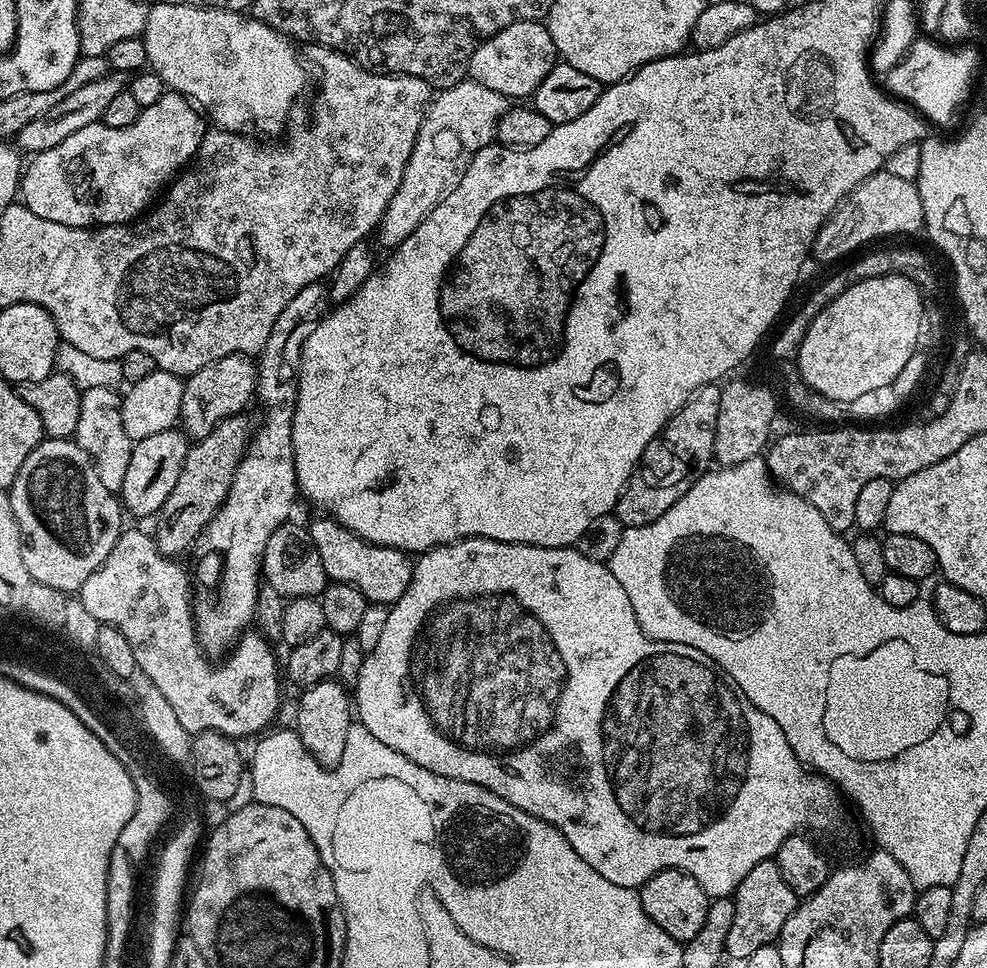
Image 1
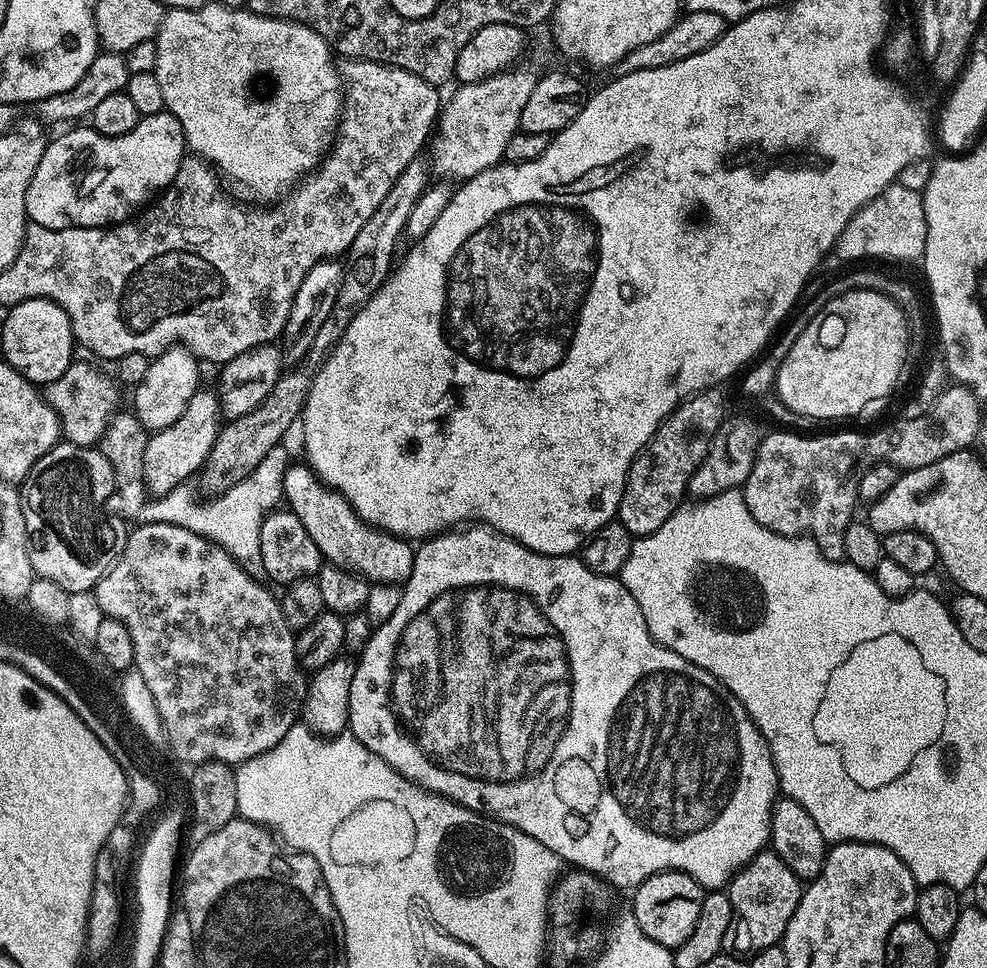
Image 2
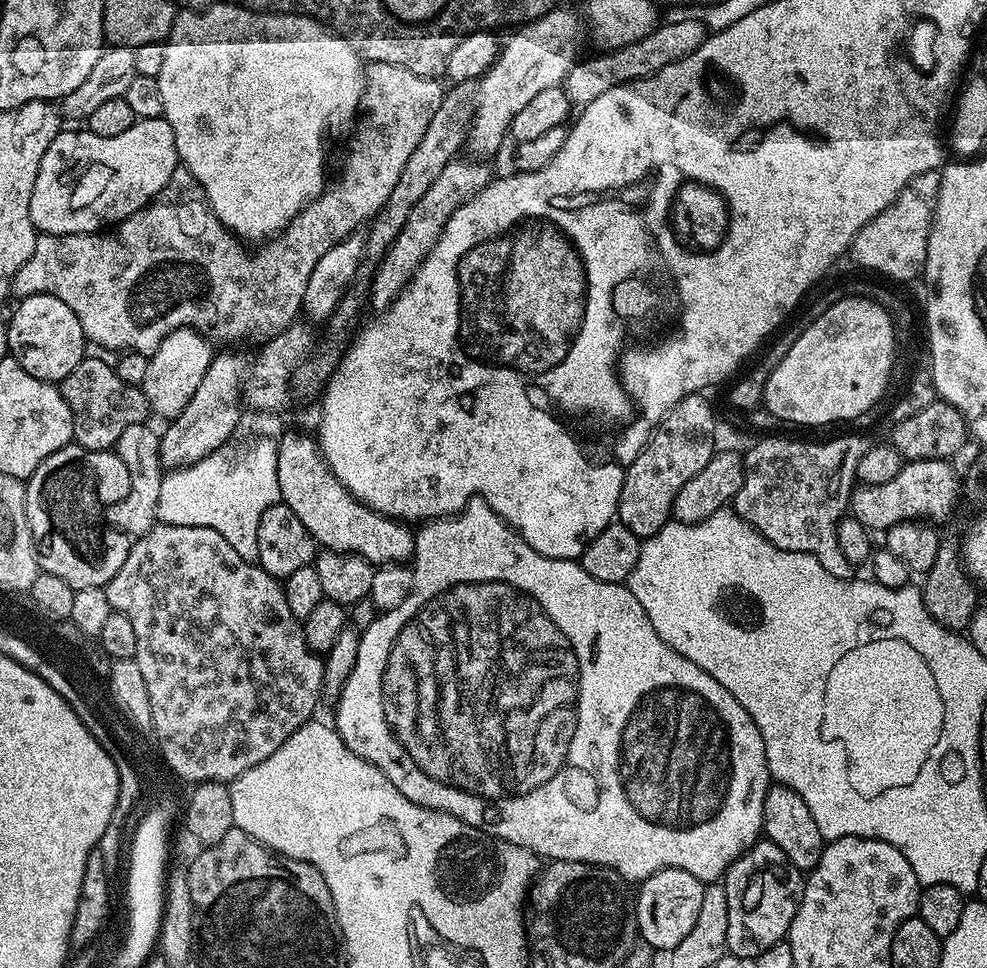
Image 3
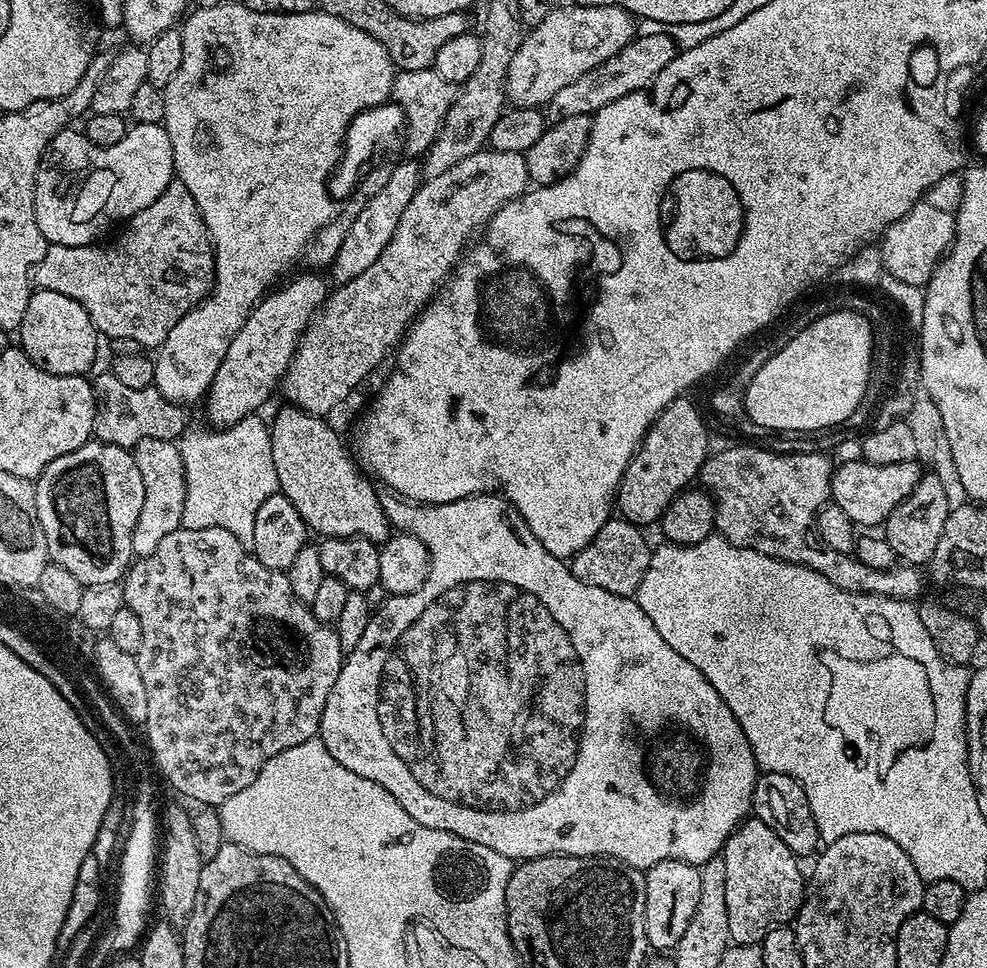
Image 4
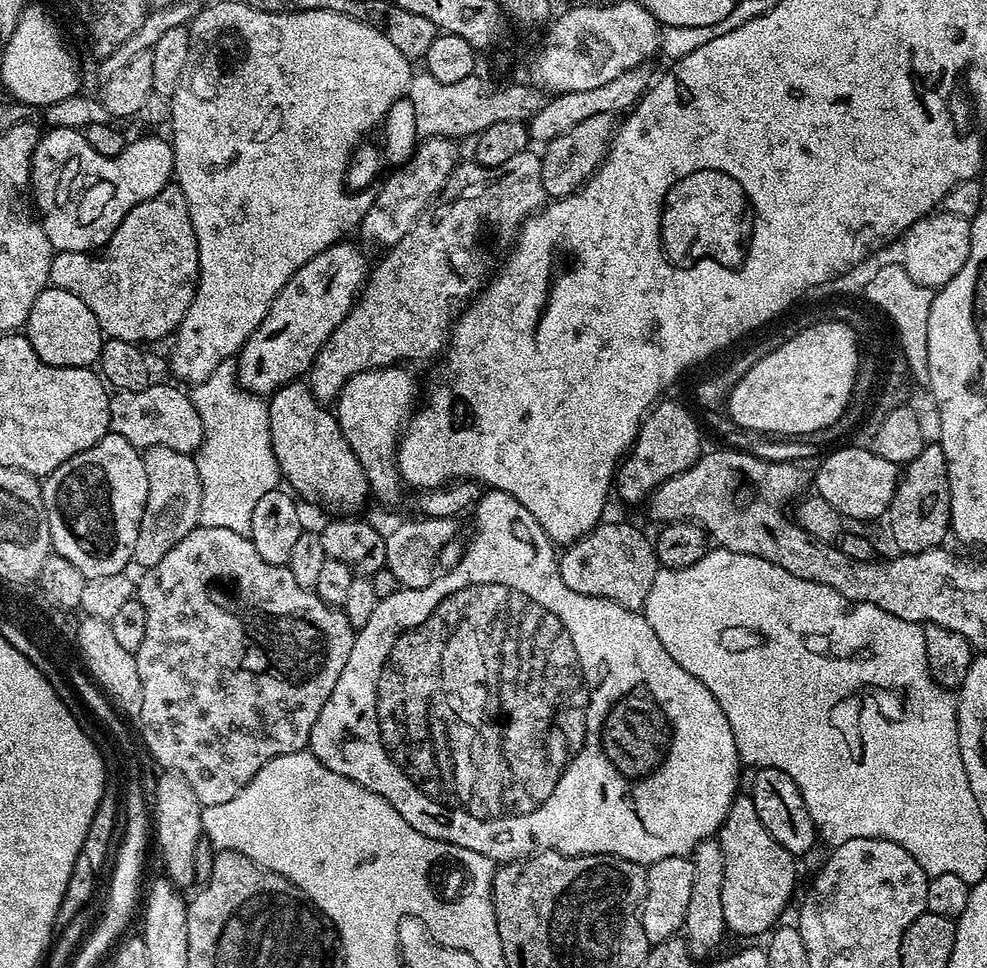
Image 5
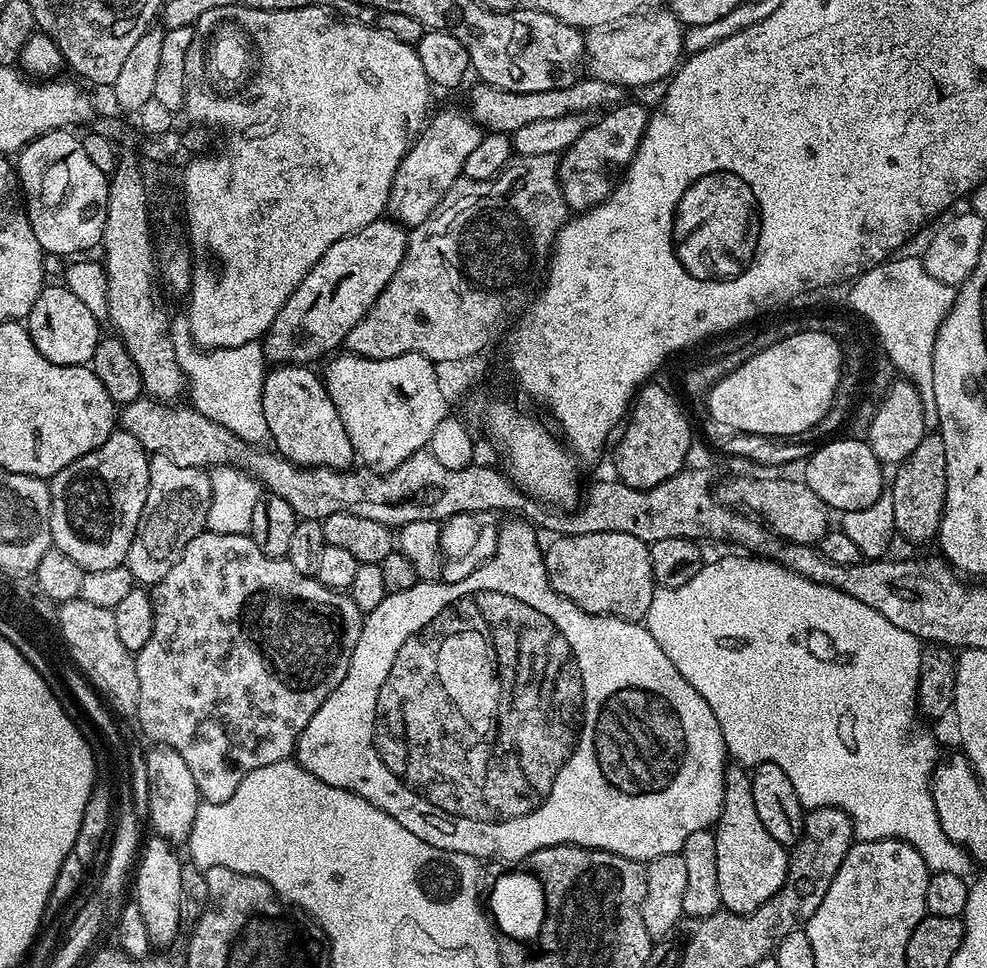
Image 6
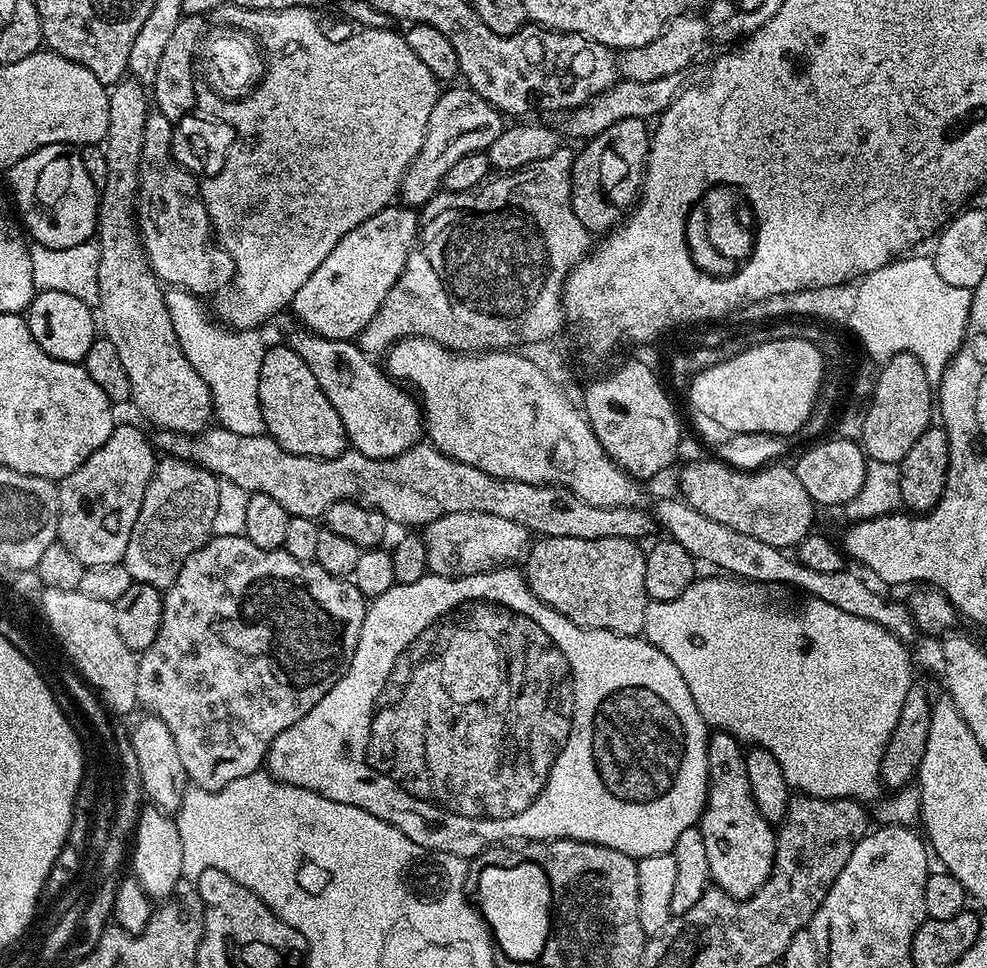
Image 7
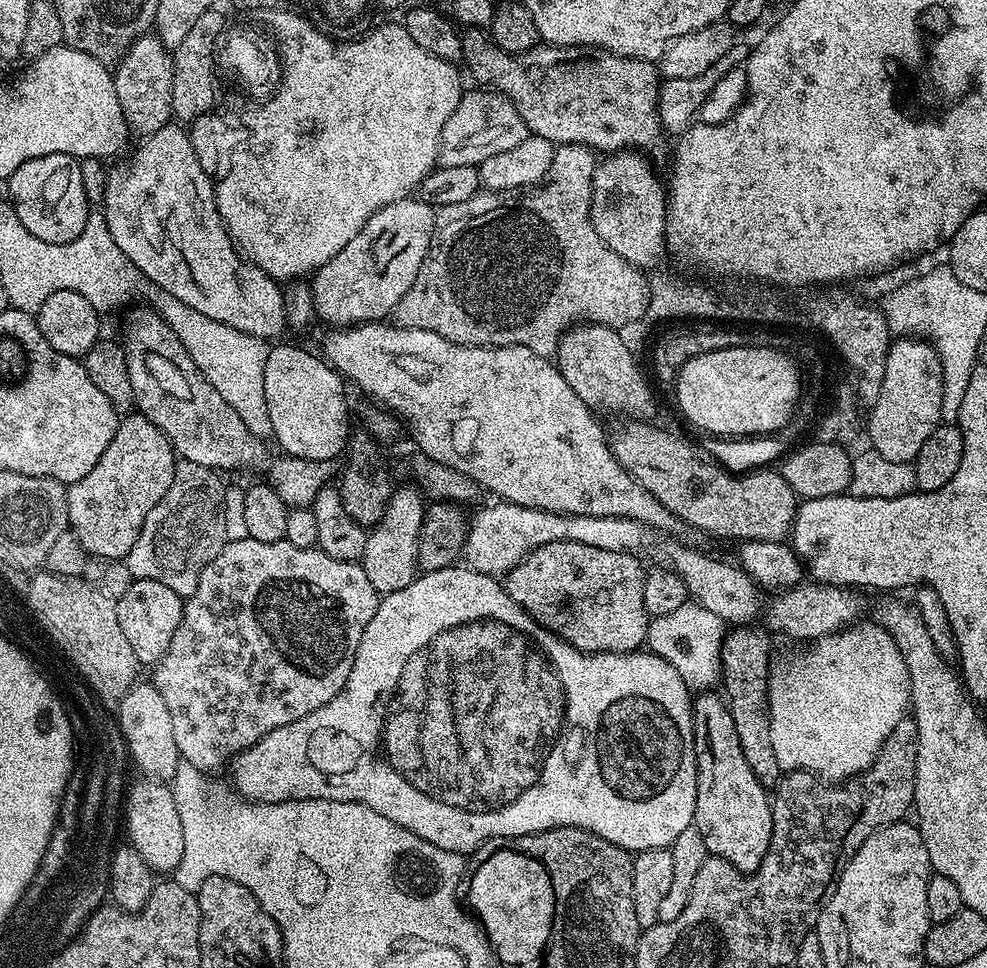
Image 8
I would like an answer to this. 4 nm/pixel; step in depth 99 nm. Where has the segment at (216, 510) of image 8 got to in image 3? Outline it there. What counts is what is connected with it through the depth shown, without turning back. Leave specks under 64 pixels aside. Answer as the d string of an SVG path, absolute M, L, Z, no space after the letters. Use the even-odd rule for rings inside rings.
M145 422L126 426L114 449L116 455L122 458L122 462L126 462L126 470L130 470L132 490L127 498L110 505L106 513L106 520L113 529L119 530L128 538L142 537L152 529L156 520L159 490L166 475L166 469L160 463L161 433L155 432L150 425L151 423Z

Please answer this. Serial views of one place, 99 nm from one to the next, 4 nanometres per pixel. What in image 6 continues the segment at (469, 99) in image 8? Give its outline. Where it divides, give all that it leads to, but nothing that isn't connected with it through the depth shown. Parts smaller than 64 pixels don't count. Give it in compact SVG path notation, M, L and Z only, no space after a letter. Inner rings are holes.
M440 112L430 120L427 121L428 129L417 140L415 137L402 158L388 195L387 215L408 230L429 220L445 203L444 195L456 179L461 179L466 158L470 158L482 135L480 125L465 113L463 116L460 112Z

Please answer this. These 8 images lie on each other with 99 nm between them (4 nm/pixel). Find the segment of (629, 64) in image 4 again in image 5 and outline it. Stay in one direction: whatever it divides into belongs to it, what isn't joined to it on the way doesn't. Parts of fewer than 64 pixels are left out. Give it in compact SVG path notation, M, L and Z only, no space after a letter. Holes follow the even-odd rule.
M643 67L631 68L628 72L623 72L618 78L606 82L602 86L594 86L592 90L582 90L581 92L563 92L551 97L544 107L533 116L529 125L529 135L533 141L541 140L547 142L574 130L588 118L594 118L598 114L624 114L635 108L637 100L648 91L650 79L644 73Z

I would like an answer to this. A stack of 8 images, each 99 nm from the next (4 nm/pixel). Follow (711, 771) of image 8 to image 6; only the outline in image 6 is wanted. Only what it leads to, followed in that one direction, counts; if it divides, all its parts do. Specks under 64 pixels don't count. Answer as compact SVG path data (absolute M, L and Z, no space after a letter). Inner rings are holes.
M728 766L724 769L724 797L720 817L714 825L718 850L718 894L727 911L745 916L762 906L786 882L788 877L789 849L774 842L754 810L751 775L743 767Z

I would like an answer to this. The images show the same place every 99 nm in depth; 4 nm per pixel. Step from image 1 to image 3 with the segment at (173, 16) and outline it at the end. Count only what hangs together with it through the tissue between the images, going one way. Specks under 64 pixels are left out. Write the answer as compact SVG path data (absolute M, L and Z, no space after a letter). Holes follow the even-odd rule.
M212 3L209 8L199 10L180 10L168 39L164 44L166 59L162 61L162 74L156 81L162 93L162 119L170 122L174 130L176 155L179 163L188 169L188 173L204 188L204 199L207 200L212 213L224 223L225 228L241 241L271 241L279 237L300 211L311 200L315 200L326 187L324 180L324 163L328 160L328 143L339 128L344 128L356 116L356 108L361 107L366 87L366 64L356 47L344 36L332 31L318 20L303 14L261 14L252 12L247 6L240 8L236 4Z

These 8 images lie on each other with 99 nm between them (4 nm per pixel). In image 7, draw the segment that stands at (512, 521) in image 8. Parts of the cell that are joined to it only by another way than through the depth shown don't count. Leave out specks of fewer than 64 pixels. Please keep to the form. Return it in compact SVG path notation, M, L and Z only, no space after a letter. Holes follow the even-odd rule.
M463 512L446 514L434 522L423 525L422 539L428 559L428 572L431 575L455 576L463 573L473 576L476 572L491 572L493 568L515 561L512 559L529 547L530 533L518 522L510 522L506 518Z

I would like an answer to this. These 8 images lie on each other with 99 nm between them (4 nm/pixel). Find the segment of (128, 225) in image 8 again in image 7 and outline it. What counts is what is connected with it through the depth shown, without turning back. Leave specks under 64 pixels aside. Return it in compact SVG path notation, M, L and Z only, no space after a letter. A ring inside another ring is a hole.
M155 110L149 111L146 118L146 130L144 131L144 137L142 138L142 164L140 165L140 190L138 193L138 227L140 230L140 238L144 241L144 253L148 255L148 261L150 266L155 270L156 276L165 285L174 288L184 288L188 292L194 292L197 294L209 294L217 291L218 285L216 285L216 268L212 265L212 248L208 243L213 243L214 233L212 231L212 223L208 217L208 211L204 205L203 200L200 199L200 184L197 177L193 176L190 172L185 172L176 160L172 156L172 129L174 127L173 121L167 120L161 112Z

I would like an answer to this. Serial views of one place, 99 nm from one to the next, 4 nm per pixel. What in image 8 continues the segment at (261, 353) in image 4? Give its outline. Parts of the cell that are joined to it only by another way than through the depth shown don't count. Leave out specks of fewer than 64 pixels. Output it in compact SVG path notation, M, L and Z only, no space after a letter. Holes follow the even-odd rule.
M419 198L395 200L375 212L366 226L362 226L362 230L358 230L358 234L354 234L354 238L350 238L350 242L346 242L346 246L342 246L342 250L338 250L338 254L334 254L330 262L317 268L311 277L312 305L316 316L324 319L328 326L370 324L391 317L402 294L406 294L406 290L410 290L410 286L414 284L414 278L418 278L418 270L432 241L432 231L438 224L436 216L437 209Z

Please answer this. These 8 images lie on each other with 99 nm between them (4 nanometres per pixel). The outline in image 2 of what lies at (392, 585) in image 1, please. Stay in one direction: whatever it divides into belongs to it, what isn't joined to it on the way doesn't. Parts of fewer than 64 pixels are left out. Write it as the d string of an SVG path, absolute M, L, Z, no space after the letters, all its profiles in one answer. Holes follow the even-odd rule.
M293 463L284 471L283 499L288 499L287 511L294 513L306 526L306 534L314 538L321 557L333 568L356 572L372 584L403 585L410 578L414 558L413 545L403 536L391 536L368 524L350 506L345 496L322 483L307 463Z

